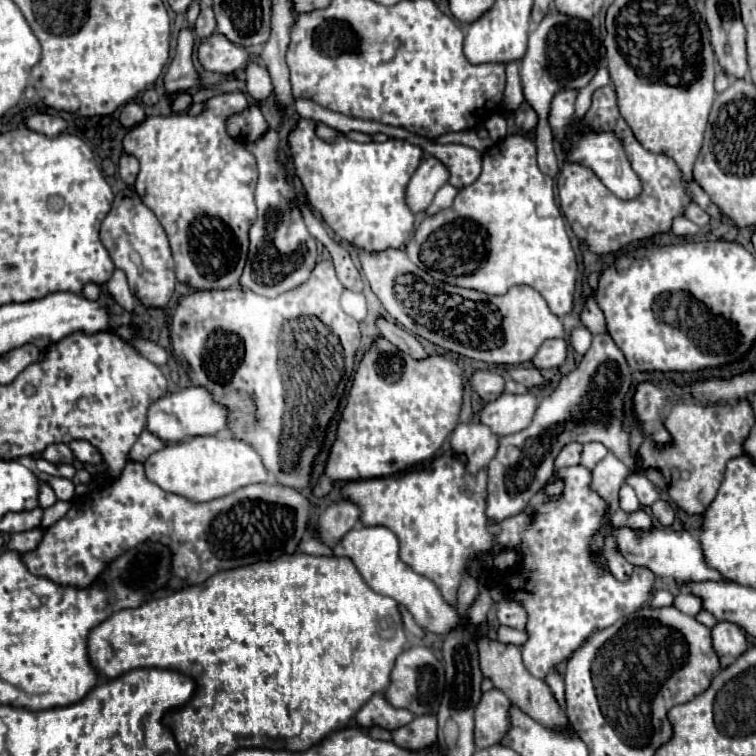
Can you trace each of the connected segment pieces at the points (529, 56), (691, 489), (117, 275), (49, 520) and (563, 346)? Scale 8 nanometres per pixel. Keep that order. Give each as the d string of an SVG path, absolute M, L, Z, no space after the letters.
M551 11L543 17L539 27L533 33L529 33L529 45L521 65L521 85L525 101L539 115L535 145L537 145L537 163L545 175L555 177L559 171L553 149L553 135L547 125L547 113L553 95L559 89L583 89L593 79L597 69L603 65L605 65L603 37L601 31L591 25L591 21L581 21L559 11Z
M749 401L713 407L699 403L677 403L665 419L665 427L673 435L673 445L657 451L655 445L645 439L637 453L637 465L643 475L653 485L657 483L657 487L663 489L679 509L683 509L687 515L701 515L715 499L727 463L745 455L743 443L749 437L753 425L755 417Z
M115 269L115 273L107 281L107 291L123 309L127 309L127 311L134 310L137 300L129 289L127 278L123 271Z
M57 501L53 507L49 507L49 509L45 509L43 511L43 519L41 519L41 525L37 527L37 529L47 529L47 527L51 527L55 521L59 521L65 513L67 513L67 509L71 507L71 503L65 503L65 501Z
M549 339L541 345L531 363L537 369L551 369L559 367L565 361L565 357L567 357L567 343L563 339Z

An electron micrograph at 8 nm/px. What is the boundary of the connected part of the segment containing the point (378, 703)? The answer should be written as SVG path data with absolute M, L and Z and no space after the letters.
M381 693L373 695L355 715L355 721L359 727L363 729L371 729L371 727L383 727L383 729L399 729L401 725L407 725L409 721L413 721L413 715L407 709L395 709L391 707L385 697Z

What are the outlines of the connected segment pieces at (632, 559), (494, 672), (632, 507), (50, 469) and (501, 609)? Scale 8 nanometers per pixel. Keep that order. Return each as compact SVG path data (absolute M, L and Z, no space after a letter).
M653 525L651 529L643 531L643 529L633 529L633 527L615 527L613 531L615 543L617 543L617 551L631 563L637 567L645 567L649 571L653 571L657 577L671 577L677 583L685 583L685 581L719 581L723 579L719 571L707 567L705 559L703 559L703 551L699 545L699 539L695 535L691 535L689 531L665 531L659 525Z
M489 639L479 641L479 657L481 657L481 671L485 677L489 677L495 685L495 689L503 691L519 709L523 709L529 717L537 719L539 723L555 729L555 731L567 731L567 715L561 711L557 701L553 699L549 687L545 681L535 679L521 661L521 649L515 645L505 645L505 643L495 643Z
M623 485L621 491L619 491L619 507L625 511L625 513L633 513L633 511L641 511L641 505L635 497L635 491L629 487L629 485Z
M37 461L39 463L39 469L43 467L43 471L47 471L47 473L51 473L51 475L57 475L57 477L67 477L67 479L71 479L73 475L75 475L75 469L73 469L73 465L51 465L51 463L47 463L47 461Z
M503 599L503 601L497 603L497 619L499 619L501 625L515 627L515 629L525 629L527 613L525 613L525 607L521 603Z

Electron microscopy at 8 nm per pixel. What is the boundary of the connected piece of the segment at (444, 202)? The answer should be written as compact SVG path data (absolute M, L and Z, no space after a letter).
M445 183L445 185L435 193L435 199L433 199L433 203L429 205L429 209L425 211L425 215L431 217L433 213L439 213L439 211L447 209L447 207L453 203L453 197L455 197L455 195L457 195L457 189Z

